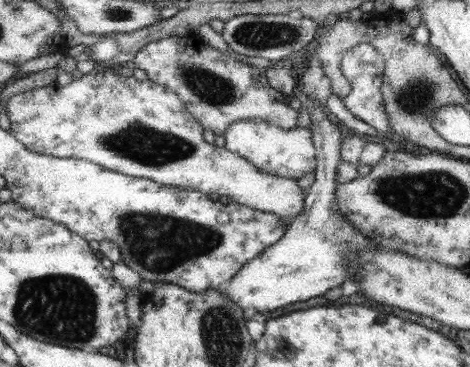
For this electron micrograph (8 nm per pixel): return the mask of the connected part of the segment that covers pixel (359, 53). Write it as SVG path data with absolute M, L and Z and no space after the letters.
M370 43L358 44L352 50L344 52L340 72L350 82L352 92L342 98L346 108L364 123L371 125L379 134L392 135L389 117L383 103L381 86L385 77L385 56Z

